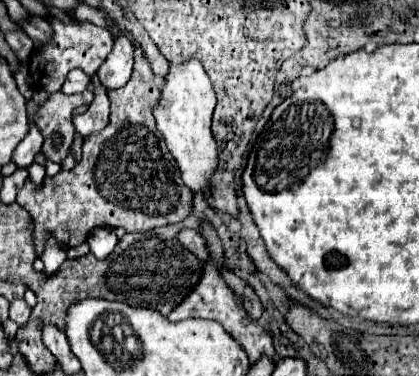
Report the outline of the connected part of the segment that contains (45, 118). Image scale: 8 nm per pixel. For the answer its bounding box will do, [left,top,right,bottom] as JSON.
[35,89,93,163]

